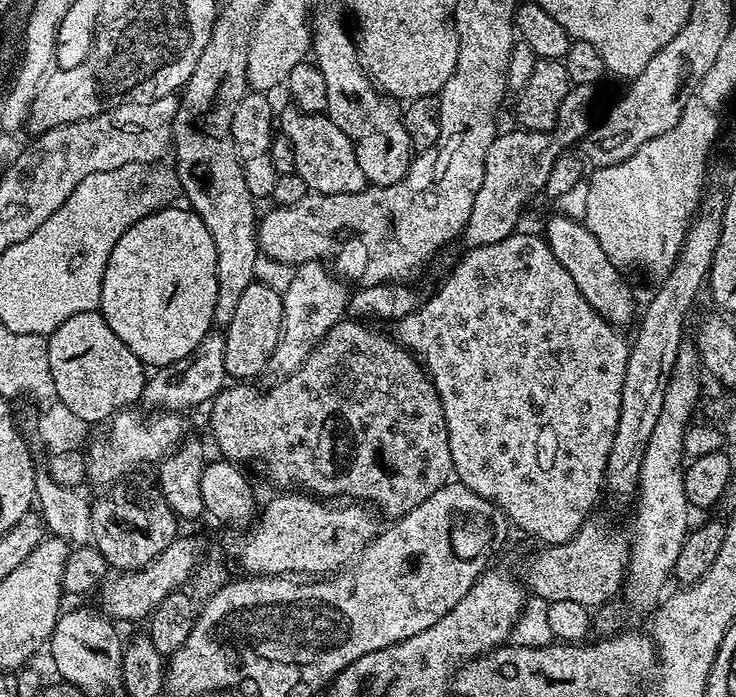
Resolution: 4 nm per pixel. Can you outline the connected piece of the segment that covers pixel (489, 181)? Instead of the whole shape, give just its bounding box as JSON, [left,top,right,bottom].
[462,84,596,248]

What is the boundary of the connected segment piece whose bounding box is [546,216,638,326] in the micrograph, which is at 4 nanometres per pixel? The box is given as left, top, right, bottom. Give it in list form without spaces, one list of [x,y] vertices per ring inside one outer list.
[[[556,216],[548,224],[546,239],[554,258],[562,262],[562,266],[574,278],[578,290],[598,310],[600,316],[606,318],[611,324],[625,326],[624,324],[633,323],[634,317],[638,312],[636,300],[632,297],[632,288],[624,281],[625,273],[616,267],[610,258],[606,258],[606,250],[598,246],[598,238],[590,234],[590,230],[579,219],[571,220],[568,216]]]

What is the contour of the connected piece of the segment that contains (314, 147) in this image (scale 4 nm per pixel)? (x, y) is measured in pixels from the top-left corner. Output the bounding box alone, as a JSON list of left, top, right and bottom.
[278,106,366,194]

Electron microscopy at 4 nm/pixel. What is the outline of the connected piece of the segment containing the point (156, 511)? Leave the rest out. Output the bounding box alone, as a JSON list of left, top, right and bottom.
[91,484,179,571]

